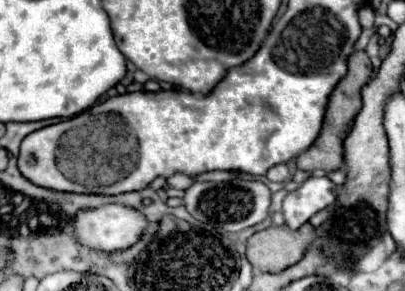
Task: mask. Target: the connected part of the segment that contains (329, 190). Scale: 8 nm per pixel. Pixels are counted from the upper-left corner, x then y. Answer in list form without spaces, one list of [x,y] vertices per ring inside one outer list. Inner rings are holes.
[[[309,176],[297,190],[283,200],[285,224],[291,230],[303,226],[313,214],[321,212],[337,200],[337,186],[327,176]]]

